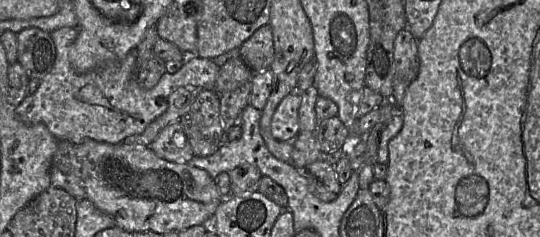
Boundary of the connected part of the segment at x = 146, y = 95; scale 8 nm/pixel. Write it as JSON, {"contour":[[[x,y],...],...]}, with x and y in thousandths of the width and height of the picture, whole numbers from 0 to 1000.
{"contour":[[[115,114],[93,139],[104,194],[104,253],[96,295],[76,338],[63,397],[52,401],[30,451],[30,485],[48,523],[80,519],[107,595],[135,603],[172,586],[204,608],[224,603],[231,582],[257,570],[313,447],[313,409],[331,371],[398,376],[407,283],[422,253],[444,236],[444,203],[430,207],[398,249],[372,245],[365,232],[343,232],[337,287],[322,308],[306,308],[287,367],[269,376],[252,321],[254,203],[243,211],[220,266],[198,266],[161,308],[143,308],[130,257],[128,211],[144,148],[144,122]]]}

